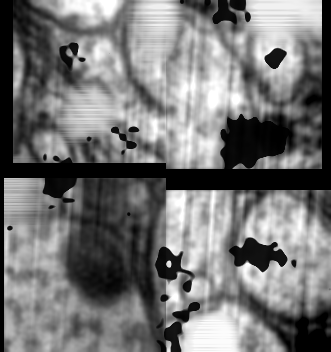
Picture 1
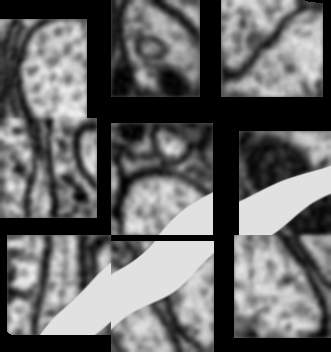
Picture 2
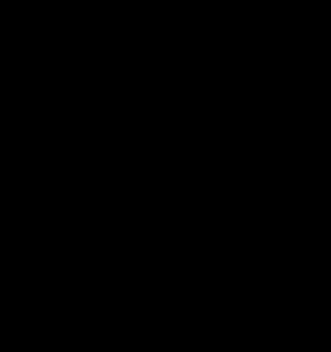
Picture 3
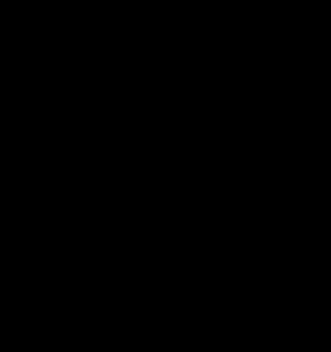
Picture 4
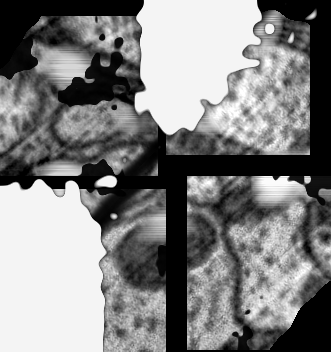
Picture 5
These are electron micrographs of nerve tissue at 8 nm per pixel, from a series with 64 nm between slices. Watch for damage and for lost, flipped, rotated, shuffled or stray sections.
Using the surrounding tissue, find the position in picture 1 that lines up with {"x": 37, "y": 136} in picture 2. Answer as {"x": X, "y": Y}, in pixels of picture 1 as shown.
{"x": 73, "y": 87}

